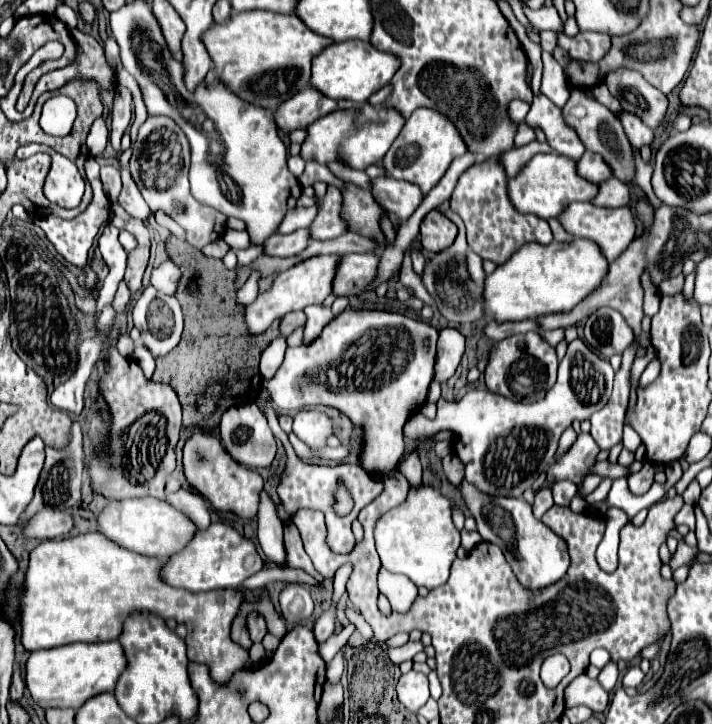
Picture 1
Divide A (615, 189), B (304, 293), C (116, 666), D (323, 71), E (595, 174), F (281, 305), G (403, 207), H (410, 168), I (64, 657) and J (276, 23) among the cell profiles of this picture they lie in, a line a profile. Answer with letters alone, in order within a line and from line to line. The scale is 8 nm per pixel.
A
B F
C I
D
E
G
H
J

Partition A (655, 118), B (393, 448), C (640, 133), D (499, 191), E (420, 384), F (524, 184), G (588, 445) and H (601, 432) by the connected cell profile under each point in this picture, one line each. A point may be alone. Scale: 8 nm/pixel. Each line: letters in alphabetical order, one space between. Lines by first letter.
A
B E
C
D
F
G
H

